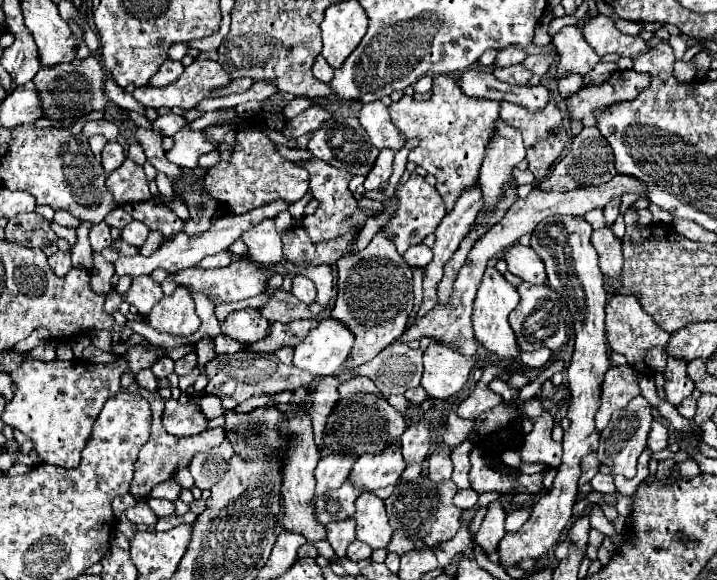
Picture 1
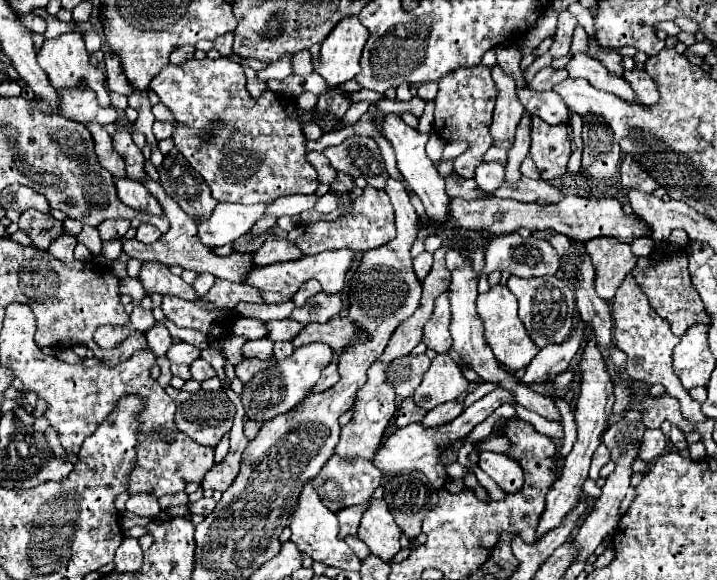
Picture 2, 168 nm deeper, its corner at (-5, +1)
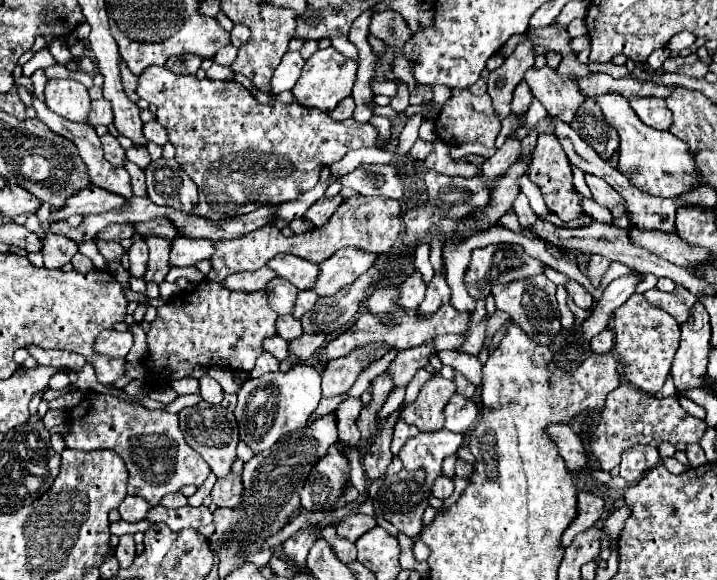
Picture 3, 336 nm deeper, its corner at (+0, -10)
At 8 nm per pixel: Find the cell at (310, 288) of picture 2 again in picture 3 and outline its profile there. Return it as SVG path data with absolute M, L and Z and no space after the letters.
M302 290L302 292L298 294L298 298L296 298L296 306L294 306L292 316L302 318L302 316L304 316L304 312L312 310L312 306L314 306L314 302L316 302L316 300L318 300L316 292L312 292L312 290Z

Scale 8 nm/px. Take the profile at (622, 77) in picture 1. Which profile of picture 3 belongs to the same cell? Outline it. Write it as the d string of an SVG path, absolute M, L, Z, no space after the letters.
M636 96L636 100L630 100L630 106L638 114L638 118L658 130L668 130L672 124L672 112L668 110L666 102L660 98L648 98L648 96Z

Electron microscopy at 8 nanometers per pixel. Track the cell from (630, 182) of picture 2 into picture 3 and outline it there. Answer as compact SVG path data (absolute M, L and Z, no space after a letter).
M604 94L594 98L600 110L604 112L604 118L610 126L616 128L620 136L620 148L618 148L618 170L632 180L632 186L640 188L642 192L648 192L650 196L664 196L674 198L682 192L690 192L694 182L698 184L700 178L696 174L696 164L690 156L690 148L686 142L676 138L670 132L660 132L654 128L648 128L636 112L632 112L632 106L624 96L616 94Z

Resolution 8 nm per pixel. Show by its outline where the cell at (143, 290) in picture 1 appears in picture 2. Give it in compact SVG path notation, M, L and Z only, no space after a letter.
M145 261L139 273L139 281L143 283L147 295L161 293L161 295L175 295L183 297L187 301L197 301L197 305L205 305L199 295L193 291L191 285L187 285L181 277L173 275L169 271L169 265L159 261Z

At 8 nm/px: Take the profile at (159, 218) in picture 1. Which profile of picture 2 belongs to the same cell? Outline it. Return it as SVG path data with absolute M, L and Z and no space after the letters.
M113 179L115 181L115 187L117 187L117 197L129 205L131 209L135 211L143 211L143 213L149 213L149 215L163 215L163 209L159 205L159 201L139 183L139 181L133 181L133 179Z

